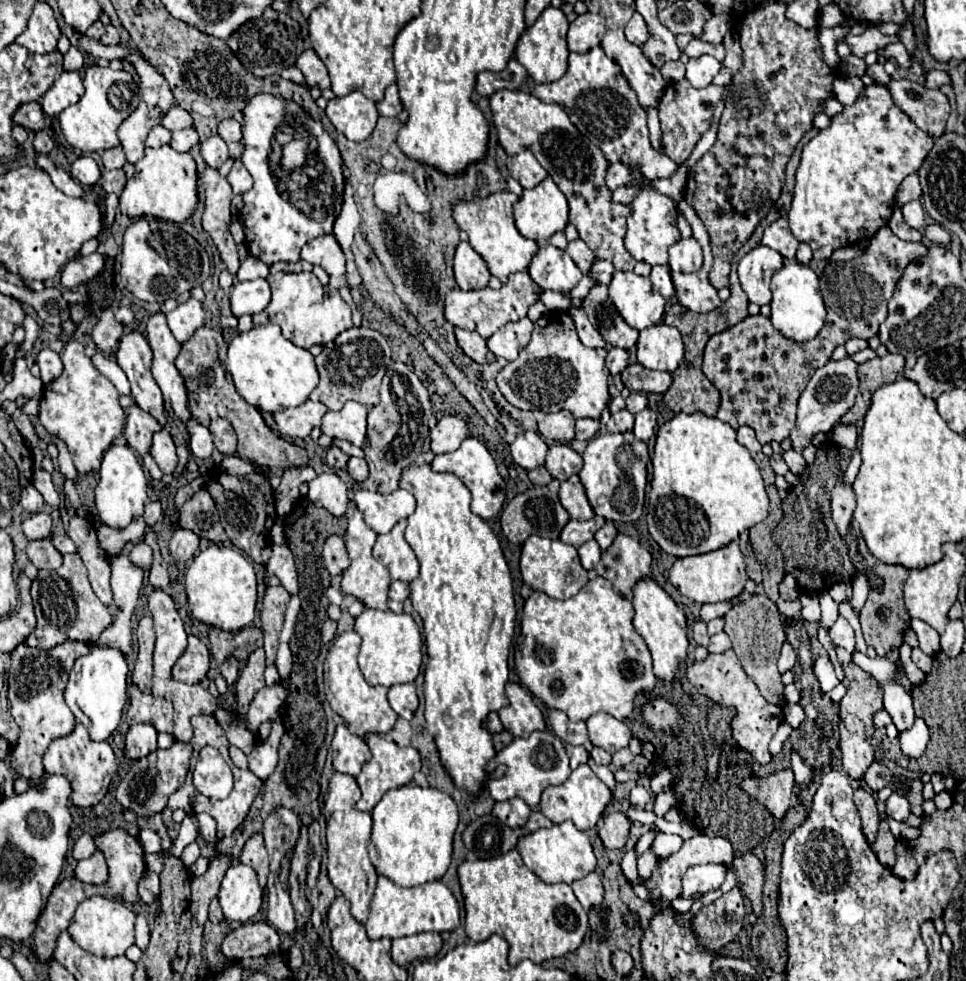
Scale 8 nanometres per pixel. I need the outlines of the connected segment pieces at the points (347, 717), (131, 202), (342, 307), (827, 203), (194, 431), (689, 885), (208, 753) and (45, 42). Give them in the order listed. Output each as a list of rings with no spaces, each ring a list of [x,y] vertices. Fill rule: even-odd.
[[[343,631],[335,635],[329,655],[325,659],[325,695],[331,703],[331,709],[343,717],[343,721],[355,735],[359,737],[365,737],[369,733],[385,735],[393,729],[397,715],[387,701],[387,689],[381,685],[373,687],[363,679],[363,673],[359,671],[357,665],[359,647],[361,647],[361,637],[355,631]]]
[[[169,145],[145,149],[145,157],[135,165],[135,175],[127,181],[121,197],[121,211],[131,219],[157,217],[161,221],[183,223],[197,205],[197,169],[189,153],[179,153]]]
[[[275,273],[267,277],[271,285],[271,303],[253,315],[253,325],[267,325],[275,323],[281,327],[283,335],[297,347],[309,349],[313,345],[329,343],[339,333],[349,329],[351,323],[351,309],[341,299],[339,289],[333,285],[321,285],[313,273]]]
[[[873,83],[863,87],[853,105],[845,105],[843,111],[831,117],[831,125],[821,129],[801,153],[801,163],[797,167],[797,183],[793,191],[793,203],[789,209],[789,227],[793,235],[813,249],[813,259],[829,259],[839,247],[853,245],[863,239],[871,239],[879,227],[887,225],[895,193],[901,181],[917,173],[927,153],[933,147],[933,137],[923,133],[891,99],[885,85]]]
[[[195,421],[189,423],[189,435],[191,435],[191,441],[189,441],[189,449],[195,457],[199,459],[207,459],[211,457],[211,451],[213,451],[213,441],[211,441],[211,433],[207,427],[201,427],[197,425]]]
[[[715,863],[691,867],[683,875],[681,899],[689,899],[689,897],[695,897],[695,895],[705,895],[709,891],[717,891],[725,881],[725,873],[727,873],[727,867],[715,865]]]
[[[203,747],[199,751],[193,771],[193,785],[210,800],[228,797],[234,785],[233,773],[217,749]]]
[[[37,1],[27,21],[27,29],[15,39],[15,43],[27,47],[31,53],[51,53],[57,47],[59,35],[61,29],[53,9],[45,1]]]

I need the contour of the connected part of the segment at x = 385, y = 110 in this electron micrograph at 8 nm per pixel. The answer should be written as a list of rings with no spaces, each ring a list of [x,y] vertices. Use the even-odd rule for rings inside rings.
[[[395,83],[385,89],[385,99],[383,103],[377,103],[377,109],[379,109],[379,115],[383,117],[397,117],[403,111],[403,103],[399,99],[399,91]]]

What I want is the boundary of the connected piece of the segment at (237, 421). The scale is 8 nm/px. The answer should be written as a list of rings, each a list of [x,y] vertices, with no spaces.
[[[231,381],[225,383],[225,385],[219,389],[215,401],[217,401],[217,403],[213,404],[217,405],[217,414],[227,419],[227,421],[231,421],[231,425],[233,425],[235,431],[237,431],[237,437],[239,437],[237,455],[239,455],[241,459],[247,459],[247,461],[257,463],[257,465],[261,467],[270,467],[279,471],[308,464],[307,451],[305,451],[303,447],[297,447],[297,445],[285,441],[285,439],[281,439],[279,435],[275,435],[275,433],[267,427],[267,423],[263,421],[261,413],[259,413],[253,405],[249,405],[245,399],[239,397],[234,383],[231,383]]]

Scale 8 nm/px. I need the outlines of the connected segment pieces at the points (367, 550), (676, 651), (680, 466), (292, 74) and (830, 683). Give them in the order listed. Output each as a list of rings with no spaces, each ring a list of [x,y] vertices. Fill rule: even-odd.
[[[353,507],[349,513],[349,525],[347,525],[347,533],[345,533],[345,547],[347,547],[351,565],[343,573],[341,589],[343,589],[343,593],[349,593],[349,595],[355,595],[357,599],[361,599],[367,607],[387,609],[387,591],[389,591],[391,577],[389,577],[387,567],[373,557],[375,541],[377,541],[377,533],[365,525],[361,511],[357,507]]]
[[[645,577],[635,581],[631,587],[631,603],[635,609],[633,625],[635,631],[645,639],[651,657],[653,657],[653,673],[665,681],[675,677],[679,663],[687,657],[687,633],[685,633],[685,613],[677,607],[673,597],[653,579]]]
[[[679,413],[659,427],[653,453],[653,479],[647,507],[647,525],[651,537],[665,553],[675,557],[691,557],[717,551],[731,541],[737,541],[743,531],[761,523],[767,517],[767,509],[769,499],[759,467],[751,459],[747,447],[743,447],[735,439],[735,431],[731,429],[731,425],[699,413]]]
[[[291,66],[283,69],[281,72],[281,77],[297,84],[306,85],[303,74],[301,71],[299,71],[299,69],[297,69],[296,66]]]
[[[817,657],[815,665],[813,665],[813,673],[819,679],[823,693],[829,693],[839,683],[835,667],[833,667],[833,663],[831,663],[829,657]]]

